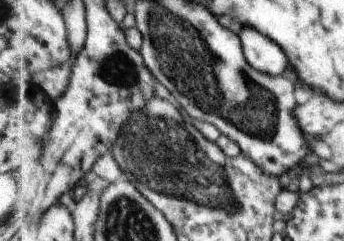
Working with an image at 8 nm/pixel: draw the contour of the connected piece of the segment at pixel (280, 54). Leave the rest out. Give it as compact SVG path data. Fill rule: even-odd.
M245 27L241 31L241 41L245 43L245 57L249 59L249 63L253 63L253 67L271 75L285 73L289 59L285 51L277 47L277 43L273 43L267 35L261 35L257 29Z

